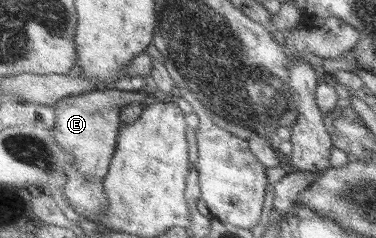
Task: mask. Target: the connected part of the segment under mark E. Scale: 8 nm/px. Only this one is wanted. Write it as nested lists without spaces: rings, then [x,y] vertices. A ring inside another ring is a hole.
[[[115,88],[103,91],[91,90],[78,96],[59,100],[54,109],[55,123],[51,128],[55,140],[65,152],[76,157],[74,166],[68,168],[67,183],[63,185],[63,196],[69,206],[78,214],[79,219],[99,220],[107,206],[103,191],[103,178],[107,174],[111,159],[117,148],[117,137],[122,126],[120,111],[129,104],[146,103],[146,92],[124,92]]]

